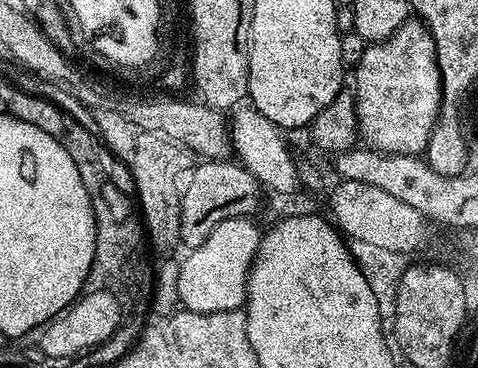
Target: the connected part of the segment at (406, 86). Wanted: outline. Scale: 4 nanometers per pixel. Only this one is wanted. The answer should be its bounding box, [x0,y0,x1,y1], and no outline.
[354,21,442,154]

